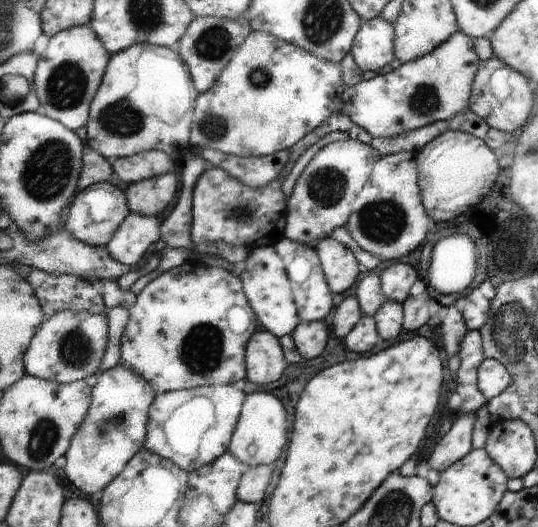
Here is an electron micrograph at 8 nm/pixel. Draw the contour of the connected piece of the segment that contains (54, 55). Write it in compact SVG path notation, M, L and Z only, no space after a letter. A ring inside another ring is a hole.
M88 24L68 28L66 32L58 32L56 36L48 38L46 50L38 56L36 70L36 88L42 100L40 112L66 124L70 130L78 130L90 124L90 108L98 90L102 88L110 60L112 52L106 48L98 32L94 32L94 28Z

